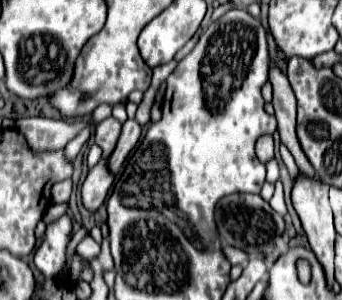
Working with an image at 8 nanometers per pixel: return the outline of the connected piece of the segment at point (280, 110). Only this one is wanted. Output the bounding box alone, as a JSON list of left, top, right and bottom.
[270,64,318,178]

